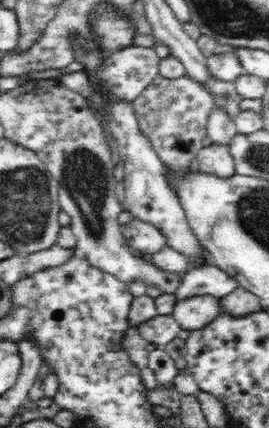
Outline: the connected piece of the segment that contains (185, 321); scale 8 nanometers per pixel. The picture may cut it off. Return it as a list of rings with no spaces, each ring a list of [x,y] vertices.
[[[210,294],[192,296],[176,303],[172,312],[181,329],[196,330],[206,326],[218,314],[221,302]]]

